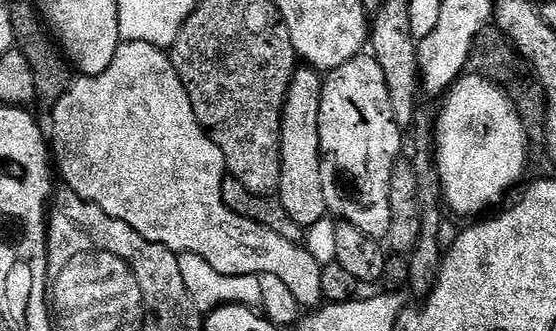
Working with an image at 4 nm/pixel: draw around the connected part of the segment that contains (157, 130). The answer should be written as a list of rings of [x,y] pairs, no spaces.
[[[123,41],[113,56],[113,63],[109,64],[107,70],[102,71],[96,77],[80,76],[78,79],[72,80],[67,94],[55,104],[50,113],[49,145],[53,150],[53,161],[57,166],[58,176],[60,173],[63,176],[62,184],[66,188],[72,189],[77,195],[81,195],[81,199],[101,207],[101,211],[105,211],[105,215],[113,215],[113,219],[121,219],[121,223],[129,223],[129,227],[133,227],[133,231],[137,231],[137,235],[158,245],[163,245],[174,253],[201,255],[201,259],[205,259],[205,263],[209,263],[209,267],[213,267],[213,271],[221,271],[221,275],[229,275],[233,271],[269,271],[273,275],[277,275],[277,279],[286,283],[289,291],[293,291],[294,297],[297,298],[297,303],[304,310],[314,311],[324,304],[323,266],[317,263],[317,259],[313,259],[313,255],[309,255],[309,251],[300,242],[285,239],[281,235],[277,235],[277,231],[269,231],[264,225],[258,225],[255,221],[237,215],[223,201],[223,182],[229,177],[225,155],[221,151],[221,147],[217,147],[217,143],[213,143],[211,136],[201,127],[201,123],[193,111],[189,91],[185,91],[185,83],[181,83],[170,56],[164,50],[159,49],[156,45],[140,41]]]

